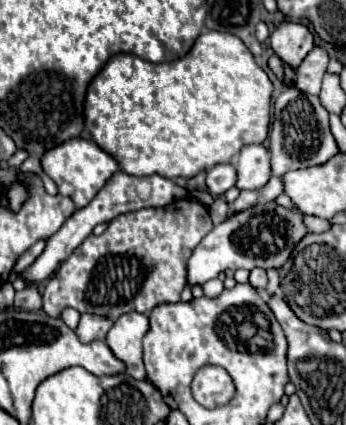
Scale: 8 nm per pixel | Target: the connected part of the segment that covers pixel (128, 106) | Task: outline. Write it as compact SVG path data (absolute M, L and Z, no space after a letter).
M210 30L210 32L204 32L196 38L192 50L180 58L180 60L174 60L174 62L162 62L162 64L152 64L152 62L146 62L134 54L116 54L112 56L106 66L98 72L98 76L90 82L88 86L88 92L86 92L86 104L84 104L84 116L86 116L86 130L92 134L94 142L104 148L106 152L110 152L116 162L120 164L120 168L132 176L152 176L152 174L158 174L158 176L164 176L164 178L194 178L198 172L202 170L210 170L212 166L216 164L228 164L230 158L234 154L240 152L242 146L246 144L264 144L264 140L268 138L268 130L270 130L270 106L272 106L272 92L274 92L274 86L268 78L268 74L254 62L254 56L252 52L246 48L246 44L230 34L230 32L216 32L216 30Z

